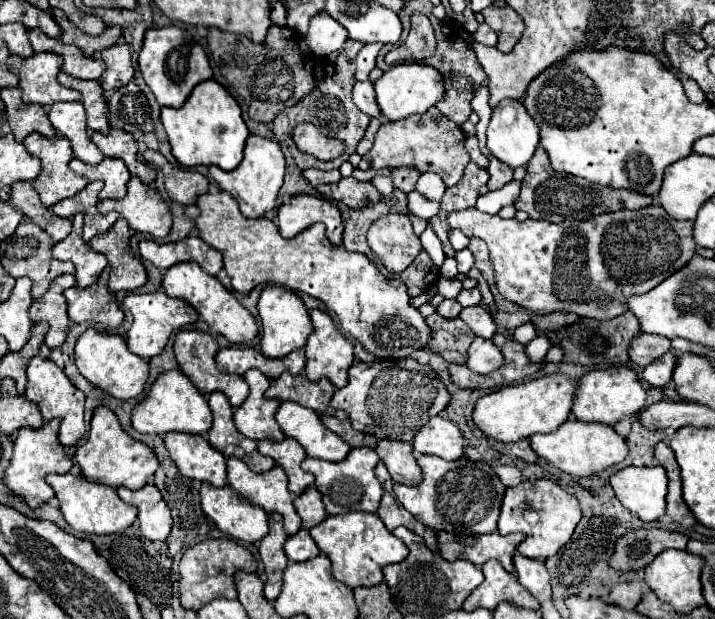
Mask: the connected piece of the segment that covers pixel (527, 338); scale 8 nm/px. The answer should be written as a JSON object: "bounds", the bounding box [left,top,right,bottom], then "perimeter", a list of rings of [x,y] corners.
{"bounds":[514,323,536,345],"perimeter":[[[524,323],[518,329],[514,329],[514,339],[520,341],[520,343],[524,343],[524,345],[530,343],[534,337],[536,337],[536,329],[534,329],[532,323]]]}

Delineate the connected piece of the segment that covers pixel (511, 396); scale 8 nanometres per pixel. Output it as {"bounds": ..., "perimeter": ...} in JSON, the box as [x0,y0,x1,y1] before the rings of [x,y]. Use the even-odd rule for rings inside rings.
{"bounds":[472,373,576,443],"perimeter":[[[562,373],[544,375],[534,381],[526,381],[512,387],[502,387],[494,393],[488,393],[476,401],[472,419],[484,435],[502,441],[514,443],[534,433],[554,433],[570,415],[574,403],[574,389],[576,381],[564,377]]]}

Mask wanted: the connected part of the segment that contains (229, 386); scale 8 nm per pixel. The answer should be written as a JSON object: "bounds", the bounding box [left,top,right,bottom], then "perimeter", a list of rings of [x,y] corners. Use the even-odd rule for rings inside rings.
{"bounds":[174,331,248,407],"perimeter":[[[178,331],[176,337],[174,337],[174,355],[176,355],[176,361],[178,361],[178,367],[182,369],[184,375],[188,375],[188,379],[196,385],[196,389],[208,397],[208,393],[214,393],[214,391],[222,391],[230,405],[232,407],[238,407],[244,403],[246,395],[248,395],[248,385],[244,381],[244,377],[240,375],[228,375],[228,373],[220,373],[216,369],[216,353],[218,353],[218,343],[216,339],[210,335],[210,333],[202,333],[202,331]]]}

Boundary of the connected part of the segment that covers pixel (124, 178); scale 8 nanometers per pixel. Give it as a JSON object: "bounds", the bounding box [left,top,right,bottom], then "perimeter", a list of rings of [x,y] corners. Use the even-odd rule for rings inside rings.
{"bounds":[70,157,130,199],"perimeter":[[[106,157],[98,165],[88,165],[84,161],[72,159],[70,169],[78,175],[88,177],[88,181],[102,179],[104,189],[100,191],[100,199],[122,199],[122,195],[126,195],[126,185],[130,181],[130,171],[126,169],[122,159]]]}

